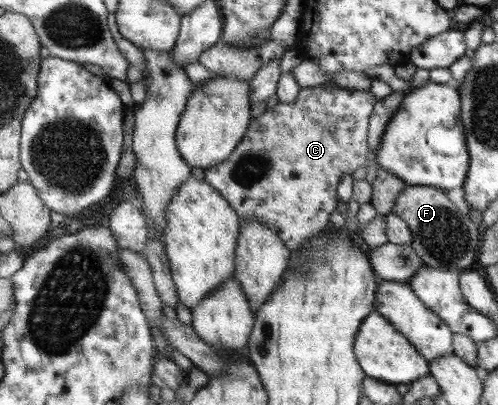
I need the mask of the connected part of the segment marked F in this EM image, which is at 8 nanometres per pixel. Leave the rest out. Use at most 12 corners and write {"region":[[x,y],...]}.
{"region":[[405,186],[392,213],[423,264],[468,271],[479,231],[459,231],[451,199]]}

